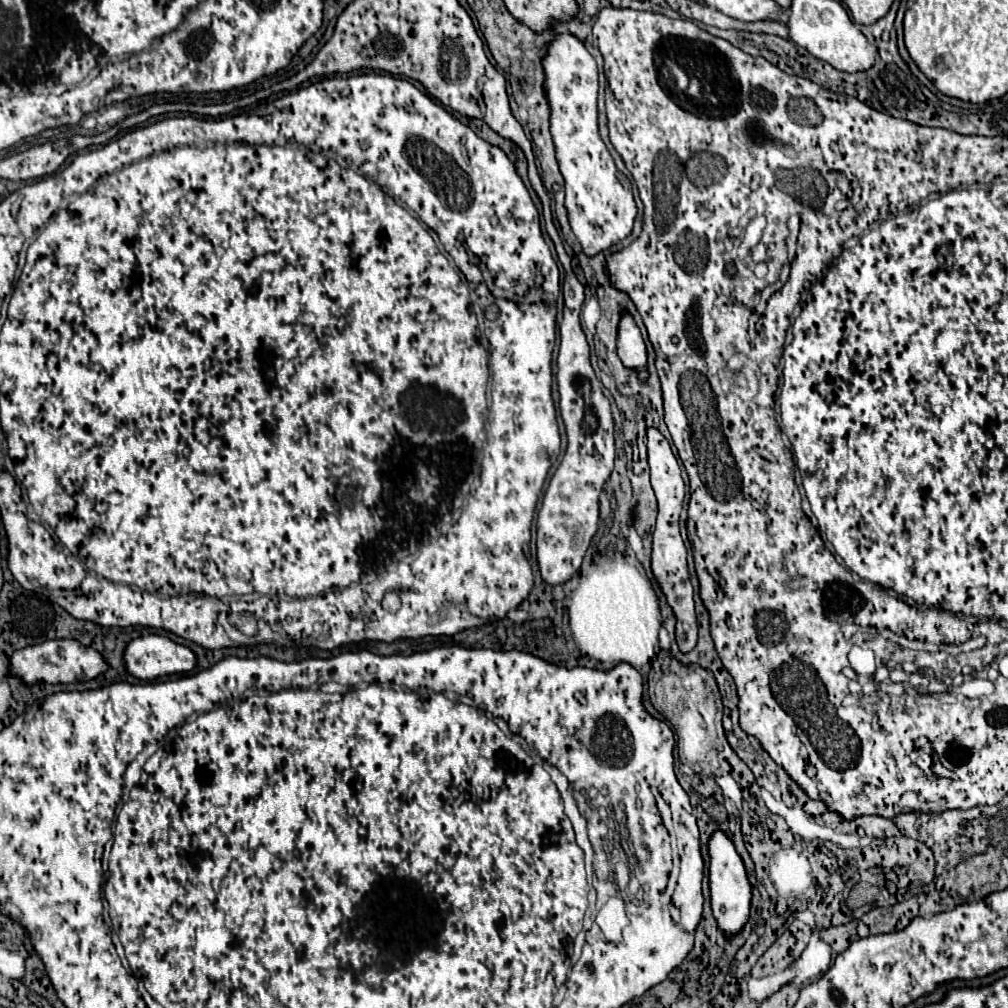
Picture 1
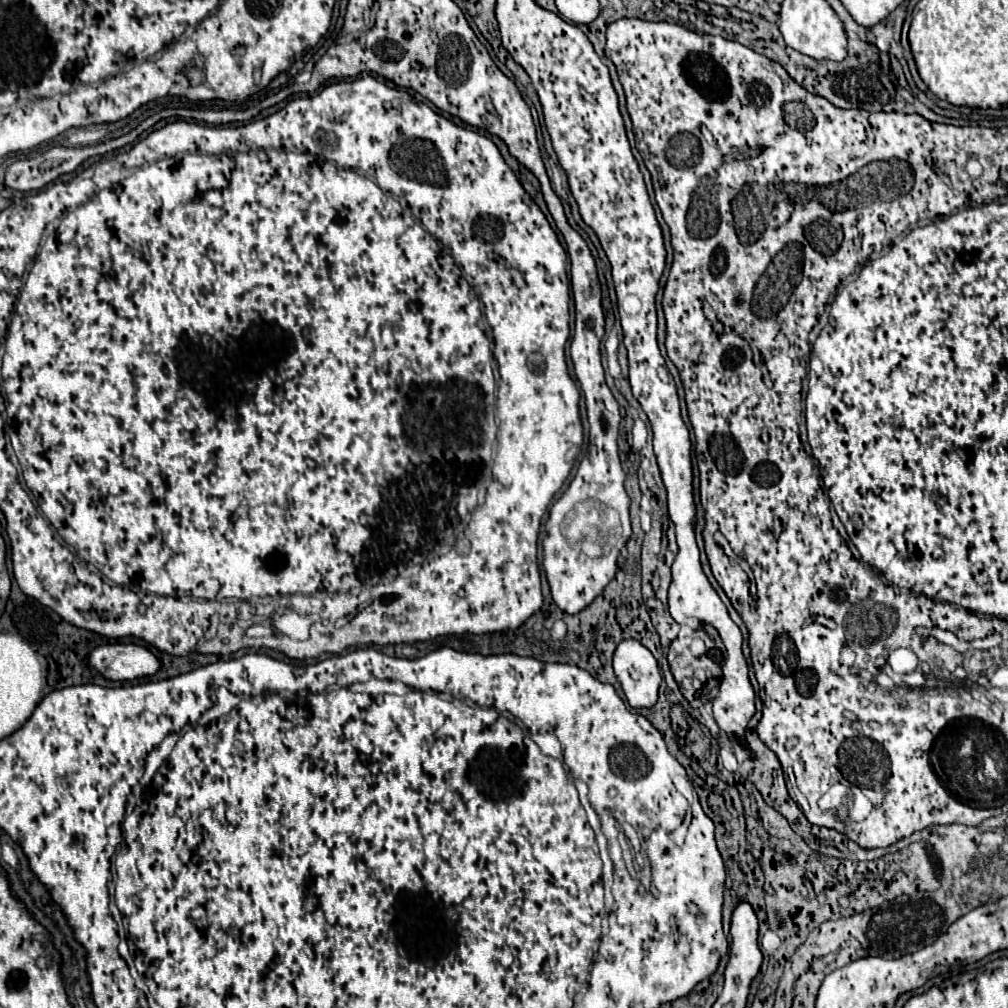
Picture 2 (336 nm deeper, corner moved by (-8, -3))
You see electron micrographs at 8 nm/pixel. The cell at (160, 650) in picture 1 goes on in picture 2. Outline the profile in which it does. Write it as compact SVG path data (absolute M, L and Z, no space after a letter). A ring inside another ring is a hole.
M100 645L88 653L86 663L110 681L132 681L154 675L160 661L142 645Z

